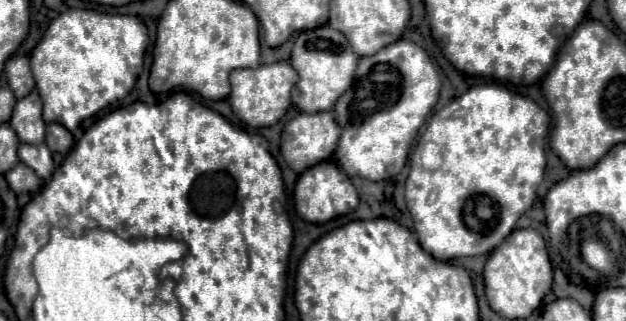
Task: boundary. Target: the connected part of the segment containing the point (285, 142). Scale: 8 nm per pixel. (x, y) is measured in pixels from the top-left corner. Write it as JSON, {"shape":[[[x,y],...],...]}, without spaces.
{"shape":[[[321,111],[315,115],[299,113],[295,119],[291,119],[281,135],[281,155],[285,163],[295,171],[303,173],[305,169],[313,167],[313,163],[321,163],[331,157],[331,153],[337,147],[337,139],[341,135],[341,127],[337,127],[337,121],[331,111]]]}

